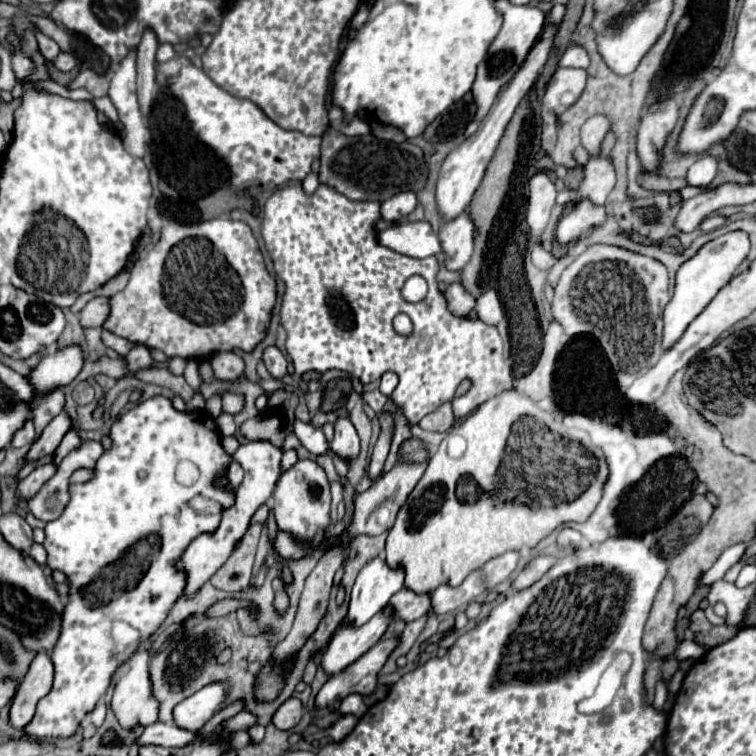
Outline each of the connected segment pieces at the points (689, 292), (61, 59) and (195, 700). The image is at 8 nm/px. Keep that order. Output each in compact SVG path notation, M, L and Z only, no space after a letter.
M735 230L703 244L695 256L691 256L687 262L679 266L675 274L675 292L663 314L665 322L663 348L669 348L671 344L675 344L675 340L679 340L687 324L691 324L691 320L695 320L695 316L699 316L699 312L703 312L703 308L715 298L715 294L733 278L733 274L737 272L739 264L747 258L747 254L749 254L749 236L743 230Z
M59 54L59 56L53 60L53 64L55 64L61 72L69 72L69 70L75 68L77 60L75 60L73 54Z
M209 684L193 696L179 702L173 710L175 724L183 730L199 730L219 708L225 698L225 684Z

